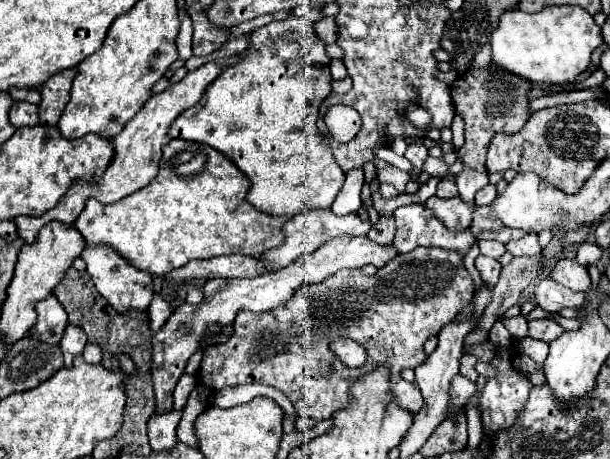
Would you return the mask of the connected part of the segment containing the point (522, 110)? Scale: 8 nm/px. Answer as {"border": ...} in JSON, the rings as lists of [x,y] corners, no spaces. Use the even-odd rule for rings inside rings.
{"border":[[[491,63],[487,69],[469,69],[455,79],[455,83],[449,89],[455,111],[465,121],[465,145],[459,149],[459,157],[465,169],[487,171],[485,157],[493,135],[517,133],[527,123],[527,119],[531,117],[529,111],[531,85],[533,85],[531,81],[507,73],[505,69],[499,69],[495,63]]]}

